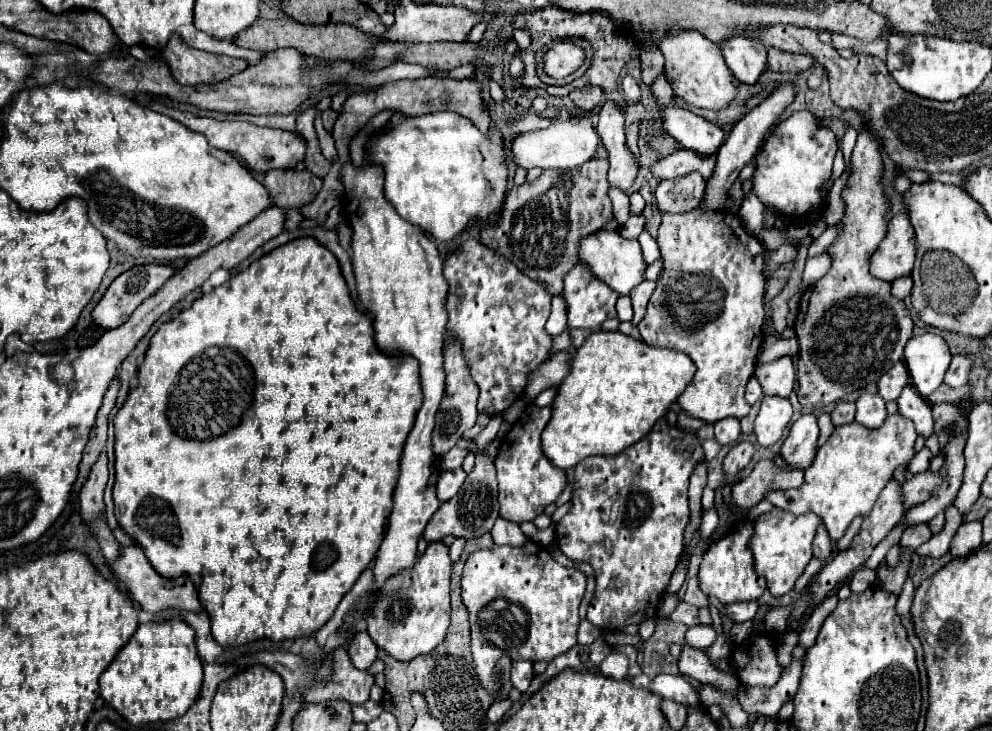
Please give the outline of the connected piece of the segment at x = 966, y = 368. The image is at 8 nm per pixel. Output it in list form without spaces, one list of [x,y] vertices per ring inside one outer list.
[[[954,355],[948,373],[944,377],[944,383],[950,387],[962,387],[968,383],[970,373],[974,367],[974,357],[972,355]]]

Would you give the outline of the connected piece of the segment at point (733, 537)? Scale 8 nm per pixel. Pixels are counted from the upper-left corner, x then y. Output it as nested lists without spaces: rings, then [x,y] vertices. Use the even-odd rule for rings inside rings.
[[[746,519],[746,521],[736,523],[724,537],[720,537],[716,543],[710,545],[710,549],[706,551],[706,555],[700,563],[700,571],[698,571],[700,589],[706,595],[716,597],[724,605],[730,605],[736,601],[758,599],[766,589],[766,579],[754,571],[754,557],[752,557],[752,549],[750,549],[752,533],[754,533],[752,521]]]

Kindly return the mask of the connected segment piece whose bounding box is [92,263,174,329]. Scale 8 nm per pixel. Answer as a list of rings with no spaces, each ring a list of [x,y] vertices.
[[[136,265],[128,271],[124,271],[120,277],[114,279],[114,283],[108,287],[108,291],[104,293],[104,297],[100,299],[100,303],[94,307],[94,321],[104,327],[104,329],[116,329],[120,325],[124,325],[124,321],[128,321],[128,317],[132,317],[132,313],[148,299],[152,297],[152,293],[156,293],[156,289],[160,289],[160,285],[164,281],[168,281],[168,277],[172,277],[174,269],[170,265]]]

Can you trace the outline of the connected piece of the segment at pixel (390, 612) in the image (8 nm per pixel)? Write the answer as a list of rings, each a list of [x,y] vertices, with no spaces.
[[[434,541],[428,543],[428,549],[422,555],[418,555],[412,569],[402,569],[400,573],[392,575],[374,595],[374,603],[366,615],[366,629],[372,641],[380,649],[384,649],[390,657],[398,661],[410,661],[416,655],[430,653],[434,647],[438,647],[444,641],[446,629],[450,625],[450,571],[452,571],[452,561],[448,555],[448,547],[444,545],[444,541]]]

